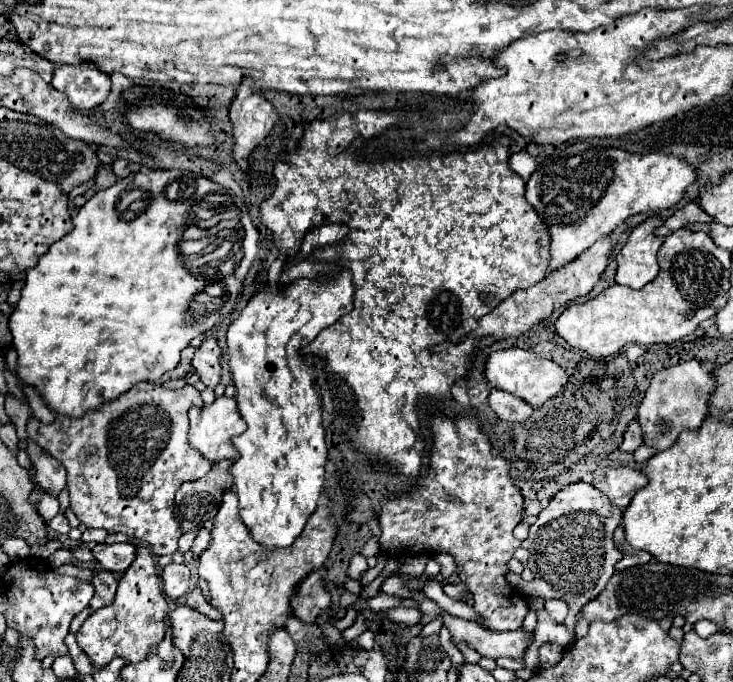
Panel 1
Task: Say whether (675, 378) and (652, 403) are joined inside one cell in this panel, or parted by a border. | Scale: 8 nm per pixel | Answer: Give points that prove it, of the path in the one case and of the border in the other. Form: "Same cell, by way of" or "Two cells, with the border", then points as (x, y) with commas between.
Same cell, by way of (662, 391)

